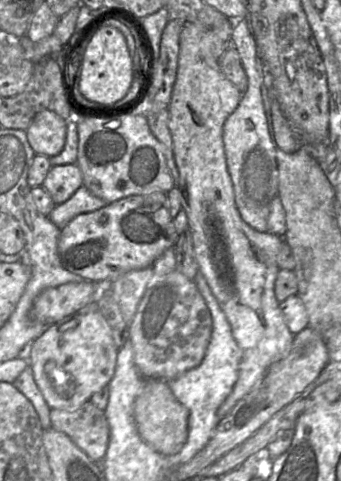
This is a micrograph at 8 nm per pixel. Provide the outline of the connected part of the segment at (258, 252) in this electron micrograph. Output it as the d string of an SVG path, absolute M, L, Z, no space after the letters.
M184 22L180 33L177 77L168 107L168 126L180 176L178 187L182 193L181 203L188 217L198 269L223 310L233 337L242 352L238 379L217 411L217 416L221 420L241 398L258 387L273 363L289 354L294 334L285 323L274 293L275 279L279 271L277 257L284 238L270 232L258 232L250 227L242 219L235 203L233 183L225 156L223 126L227 118L237 109L243 94L225 77L220 63L205 47L206 31L209 30L192 22Z

